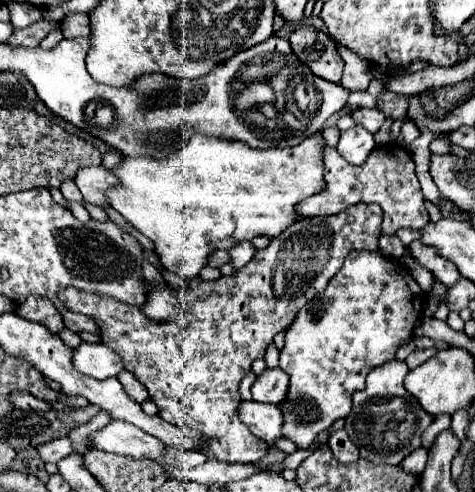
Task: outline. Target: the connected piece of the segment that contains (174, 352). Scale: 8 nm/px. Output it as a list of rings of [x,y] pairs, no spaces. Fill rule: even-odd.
[[[356,204],[334,216],[300,218],[280,236],[272,238],[264,250],[256,250],[252,262],[238,270],[236,276],[220,276],[214,282],[198,276],[190,280],[184,290],[176,290],[182,308],[176,316],[172,316],[172,320],[166,322],[152,322],[144,316],[144,306],[124,304],[120,300],[112,300],[110,296],[80,292],[76,288],[62,288],[58,296],[60,302],[72,312],[92,316],[96,320],[102,330],[102,342],[120,354],[124,368],[146,386],[152,402],[158,406],[158,414],[166,422],[200,430],[206,436],[206,448],[202,454],[224,462],[258,462],[270,446],[256,438],[236,416],[236,408],[242,400],[238,394],[242,378],[250,372],[256,358],[264,358],[268,346],[274,344],[274,336],[288,330],[290,322],[296,318],[296,312],[324,292],[330,278],[342,268],[342,262],[350,250],[378,250],[378,238],[382,236],[380,224],[382,208],[378,204]]]

